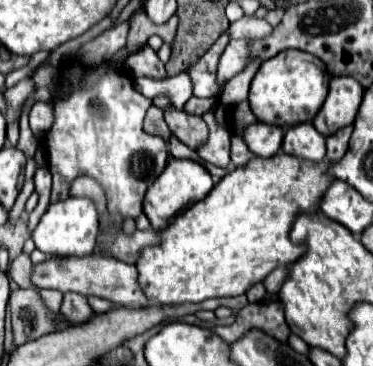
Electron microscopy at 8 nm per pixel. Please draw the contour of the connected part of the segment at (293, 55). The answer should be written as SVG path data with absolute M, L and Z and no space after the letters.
M283 50L277 56L265 60L249 90L249 104L253 114L265 122L275 126L293 126L307 120L319 112L327 96L327 72L321 60L303 50Z

